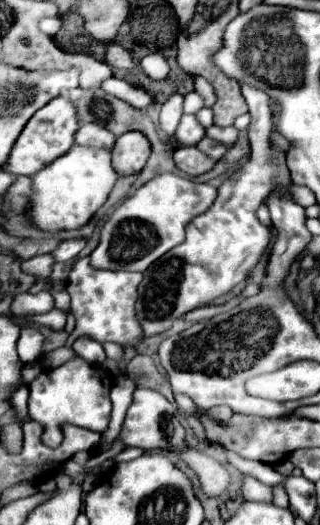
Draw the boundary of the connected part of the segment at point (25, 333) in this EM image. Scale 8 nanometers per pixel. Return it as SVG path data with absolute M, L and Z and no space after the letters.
M23 326L17 341L17 353L23 362L35 362L43 354L43 334L33 326Z

